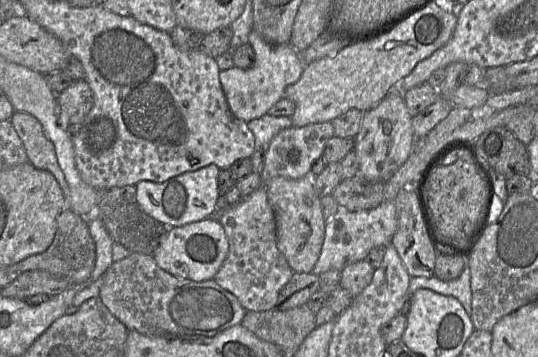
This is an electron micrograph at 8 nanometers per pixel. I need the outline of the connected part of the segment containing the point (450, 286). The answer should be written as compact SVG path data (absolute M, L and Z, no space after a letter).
M465 259L465 266L460 276L451 281L443 281L435 275L432 277L411 277L409 282L409 294L413 295L416 290L425 288L442 295L455 297L460 301L470 316L472 312L472 292L470 286L470 268Z

